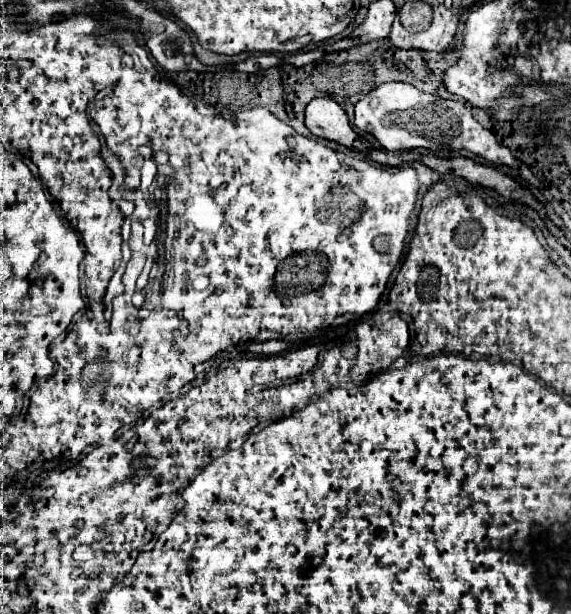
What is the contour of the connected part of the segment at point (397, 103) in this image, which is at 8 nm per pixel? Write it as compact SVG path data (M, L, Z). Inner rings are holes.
M384 83L370 91L356 103L354 125L374 135L386 151L468 151L488 159L490 163L518 169L518 161L512 151L508 147L502 147L496 137L472 117L464 103L424 93L410 83Z

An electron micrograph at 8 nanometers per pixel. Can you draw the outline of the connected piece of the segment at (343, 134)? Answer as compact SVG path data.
M330 97L312 99L306 105L306 127L322 139L350 147L350 121L344 109Z

